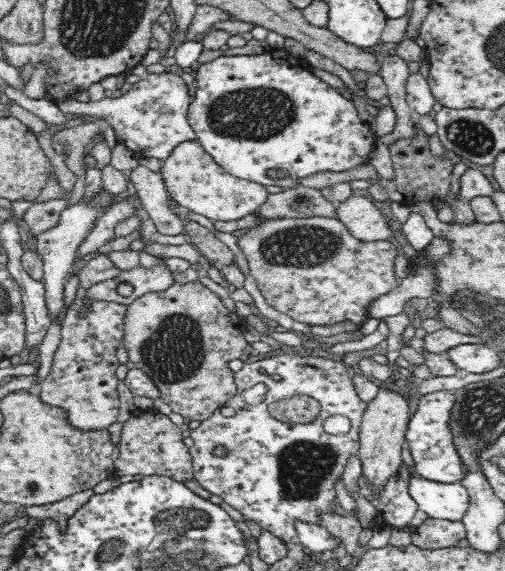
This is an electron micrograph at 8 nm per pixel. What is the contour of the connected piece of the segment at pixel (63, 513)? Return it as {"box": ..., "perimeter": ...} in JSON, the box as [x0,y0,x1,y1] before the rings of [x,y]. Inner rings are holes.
{"box":[26,489,96,527],"perimeter":[[[93,489],[85,490],[85,492],[72,494],[53,504],[28,506],[26,512],[31,518],[37,518],[39,521],[44,518],[54,518],[56,522],[59,522],[59,526],[64,527],[66,520],[88,502],[94,494],[96,491]]]}

